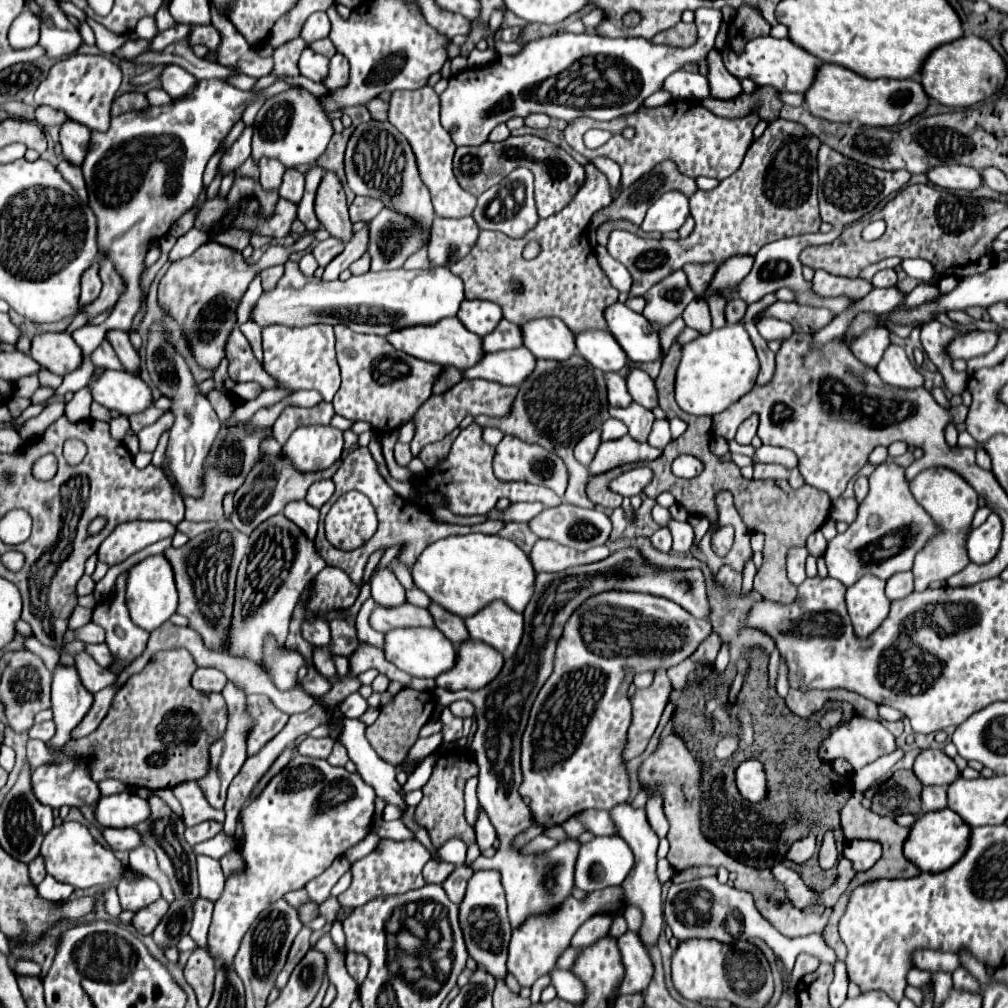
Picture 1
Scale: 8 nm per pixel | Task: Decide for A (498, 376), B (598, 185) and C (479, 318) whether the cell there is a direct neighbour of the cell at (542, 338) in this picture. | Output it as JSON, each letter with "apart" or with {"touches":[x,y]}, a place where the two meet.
{"A":{"touches":[531,352]},"B":{"touches":[552,316]},"C":"apart"}

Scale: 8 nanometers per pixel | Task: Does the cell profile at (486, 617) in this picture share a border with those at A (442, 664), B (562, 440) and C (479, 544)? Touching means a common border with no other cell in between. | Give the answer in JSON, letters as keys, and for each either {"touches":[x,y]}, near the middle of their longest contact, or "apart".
{"A":"apart","B":"apart","C":{"touches":[492,602]}}

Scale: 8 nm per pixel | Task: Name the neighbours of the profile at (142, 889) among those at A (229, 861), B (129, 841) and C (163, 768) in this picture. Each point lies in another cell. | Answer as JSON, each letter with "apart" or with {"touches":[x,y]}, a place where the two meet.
{"A":"apart","B":"apart","C":"apart"}

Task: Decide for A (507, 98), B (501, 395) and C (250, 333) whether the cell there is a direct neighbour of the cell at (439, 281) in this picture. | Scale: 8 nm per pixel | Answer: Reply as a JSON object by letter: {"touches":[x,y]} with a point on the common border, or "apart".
{"A":"apart","B":"apart","C":{"touches":[256,323]}}

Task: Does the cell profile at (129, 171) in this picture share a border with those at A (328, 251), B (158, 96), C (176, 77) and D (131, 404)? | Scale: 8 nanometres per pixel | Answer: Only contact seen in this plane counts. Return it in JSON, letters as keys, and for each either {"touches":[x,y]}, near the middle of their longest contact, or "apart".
{"A":"apart","B":{"touches":[162,105]},"C":{"touches":[187,92]},"D":{"touches":[89,379]}}

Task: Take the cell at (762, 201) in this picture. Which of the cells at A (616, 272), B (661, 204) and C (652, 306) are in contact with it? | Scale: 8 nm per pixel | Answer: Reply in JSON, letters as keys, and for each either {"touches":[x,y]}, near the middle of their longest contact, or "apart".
{"A":{"touches":[623,265]},"B":{"touches":[689,207]},"C":{"touches":[661,279]}}

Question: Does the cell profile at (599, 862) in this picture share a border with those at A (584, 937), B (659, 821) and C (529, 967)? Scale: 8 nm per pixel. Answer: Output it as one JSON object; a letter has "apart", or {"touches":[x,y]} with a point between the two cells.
{"A":"apart","B":"apart","C":{"touches":[603,888]}}

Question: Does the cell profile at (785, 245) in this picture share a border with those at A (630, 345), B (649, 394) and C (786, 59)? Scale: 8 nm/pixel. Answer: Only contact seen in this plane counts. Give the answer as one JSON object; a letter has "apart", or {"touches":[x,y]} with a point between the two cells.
{"A":"apart","B":"apart","C":"apart"}

